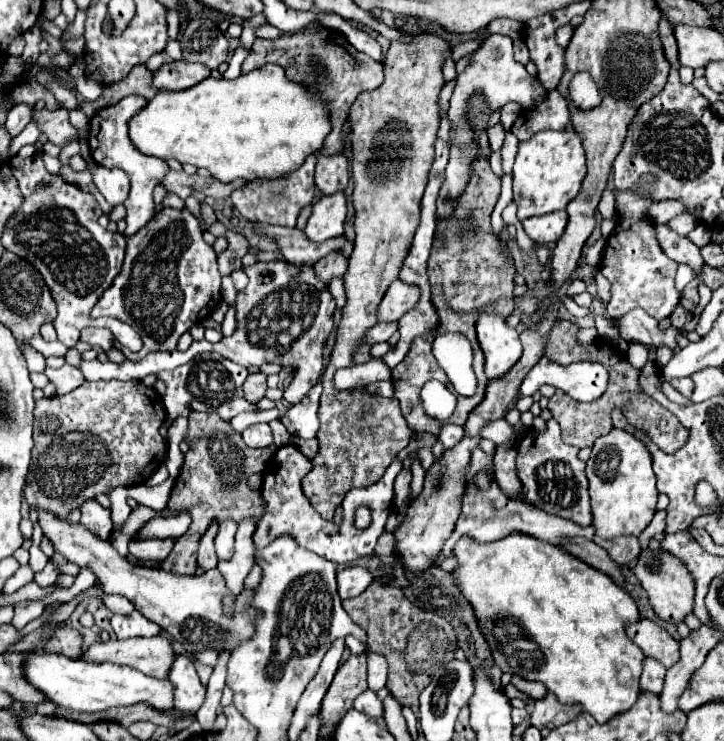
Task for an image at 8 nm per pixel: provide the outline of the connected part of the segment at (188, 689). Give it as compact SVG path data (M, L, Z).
M178 655L174 665L172 665L172 671L170 671L168 679L176 687L174 707L178 711L196 713L202 707L202 701L206 699L204 697L206 695L206 685L200 683L192 659L186 657L186 655Z

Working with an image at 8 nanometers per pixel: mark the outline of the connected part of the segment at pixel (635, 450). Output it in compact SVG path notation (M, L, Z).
M612 429L608 435L598 437L592 447L592 457L586 461L586 477L592 503L592 525L598 537L638 537L650 525L656 513L658 489L652 471L652 457L642 441L622 429Z

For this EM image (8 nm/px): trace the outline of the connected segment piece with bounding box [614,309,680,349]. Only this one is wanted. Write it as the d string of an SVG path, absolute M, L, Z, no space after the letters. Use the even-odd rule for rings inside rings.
M634 309L630 313L626 313L626 317L620 317L618 321L614 321L620 337L628 343L642 343L646 347L658 347L658 345L668 345L670 349L676 347L676 337L678 337L678 329L668 327L666 331L658 329L658 321L654 321L654 317L650 317L644 309Z

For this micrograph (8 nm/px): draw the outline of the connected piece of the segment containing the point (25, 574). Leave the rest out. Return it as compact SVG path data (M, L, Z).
M24 565L24 567L20 567L6 583L4 583L4 587L2 587L2 593L14 593L16 589L20 589L22 585L26 585L26 583L30 583L34 579L34 573L32 573L32 569L28 567L28 565Z

